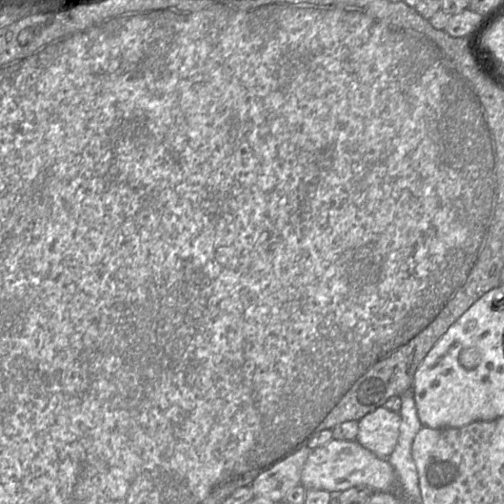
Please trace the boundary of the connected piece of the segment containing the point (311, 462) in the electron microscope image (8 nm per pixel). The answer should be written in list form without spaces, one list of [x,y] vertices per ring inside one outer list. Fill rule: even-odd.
[[[332,439],[313,449],[302,470],[301,485],[306,489],[326,490],[339,494],[352,487],[369,487],[373,492],[390,492],[402,498],[402,487],[386,458],[380,458],[355,441]]]

